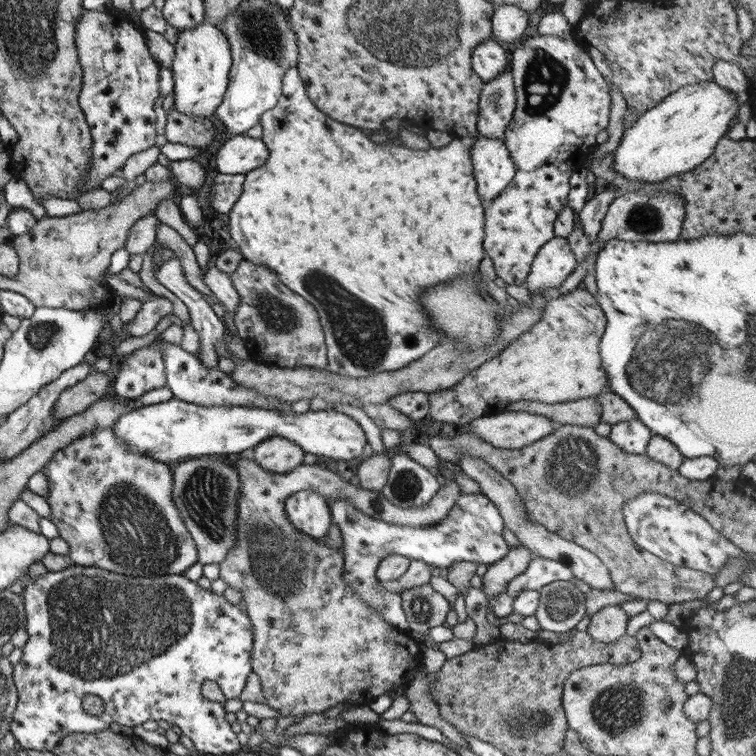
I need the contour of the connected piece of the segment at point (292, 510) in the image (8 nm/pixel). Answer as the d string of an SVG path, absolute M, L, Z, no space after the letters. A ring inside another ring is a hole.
M311 490L291 494L285 502L286 519L301 533L323 540L333 526L330 502Z

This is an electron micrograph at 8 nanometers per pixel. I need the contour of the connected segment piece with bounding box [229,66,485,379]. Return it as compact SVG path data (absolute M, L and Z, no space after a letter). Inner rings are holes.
M298 66L286 71L283 78L282 94L274 108L262 114L261 141L269 150L266 162L250 172L245 173L243 193L229 212L229 233L243 258L248 262L262 265L275 272L275 275L290 290L305 298L317 310L319 322L325 335L327 350L327 366L325 370L348 376L350 379L364 379L373 373L390 372L408 367L410 363L426 355L442 341L446 341L446 333L436 329L430 317L418 304L418 294L424 288L430 288L438 282L454 280L456 276L471 279L480 273L478 267L484 258L483 240L485 237L484 204L477 193L477 182L474 176L471 146L476 138L458 137L452 139L446 146L430 147L428 150L414 150L406 146L389 146L374 144L362 130L350 125L334 121L307 97L305 82L298 74Z

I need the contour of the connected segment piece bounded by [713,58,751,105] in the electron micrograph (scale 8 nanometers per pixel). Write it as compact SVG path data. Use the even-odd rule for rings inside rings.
M719 58L713 66L713 80L729 90L737 98L737 104L750 100L751 84L738 63Z

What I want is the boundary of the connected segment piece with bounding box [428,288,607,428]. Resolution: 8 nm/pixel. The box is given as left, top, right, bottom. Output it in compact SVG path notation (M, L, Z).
M574 289L572 292L555 295L546 302L540 322L518 336L510 346L498 356L488 360L476 370L446 390L438 390L428 394L428 416L434 421L444 423L448 427L467 426L469 422L480 418L502 413L510 404L520 401L536 401L542 404L557 404L578 399L586 399L600 395L606 391L607 374L602 370L602 358L599 345L606 329L606 315L598 304L596 296L586 289Z

